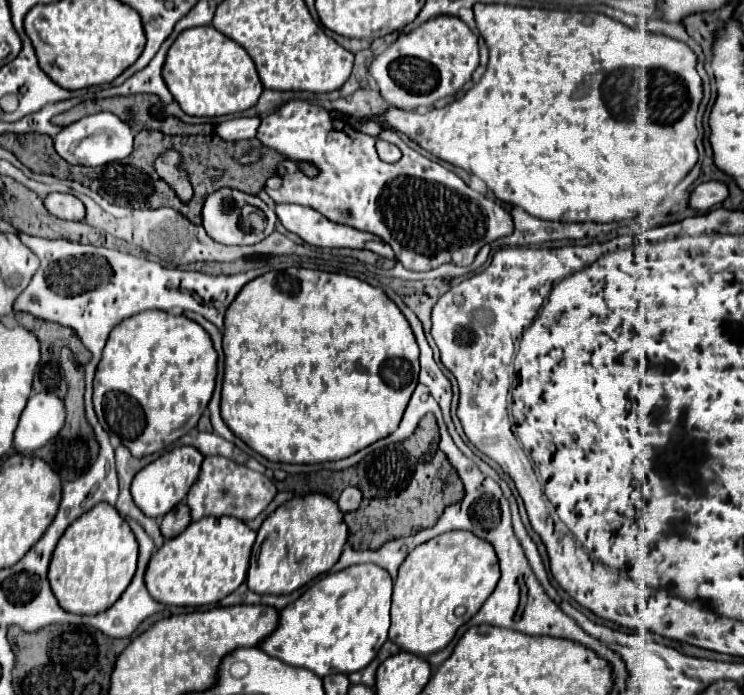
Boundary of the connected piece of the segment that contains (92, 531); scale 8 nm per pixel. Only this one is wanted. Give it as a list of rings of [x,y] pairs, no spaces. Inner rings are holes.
[[[96,504],[74,520],[62,534],[48,570],[58,604],[72,614],[98,614],[108,610],[128,588],[138,558],[138,542],[126,520],[110,504]]]

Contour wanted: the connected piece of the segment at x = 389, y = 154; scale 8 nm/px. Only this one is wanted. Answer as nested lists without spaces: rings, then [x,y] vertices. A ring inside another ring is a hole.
[[[380,139],[376,142],[376,149],[380,159],[388,163],[397,162],[402,156],[401,151],[395,145]]]

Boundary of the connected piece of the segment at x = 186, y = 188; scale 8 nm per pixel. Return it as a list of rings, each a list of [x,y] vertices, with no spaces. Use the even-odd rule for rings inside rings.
[[[156,164],[156,172],[176,192],[176,196],[182,202],[190,202],[192,200],[192,196],[194,196],[192,186],[186,180],[186,174],[182,174],[180,170],[174,170],[174,164]]]

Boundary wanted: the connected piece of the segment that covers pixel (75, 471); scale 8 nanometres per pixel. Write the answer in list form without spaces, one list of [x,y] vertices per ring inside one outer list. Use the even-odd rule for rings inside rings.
[[[64,346],[62,352],[60,352],[60,356],[62,356],[60,364],[64,368],[66,384],[68,384],[68,394],[64,398],[64,404],[66,404],[66,424],[64,424],[64,428],[60,430],[60,434],[52,442],[48,442],[46,446],[42,446],[34,454],[40,456],[42,460],[46,460],[60,474],[60,478],[64,482],[68,482],[68,480],[74,480],[76,476],[80,476],[84,470],[88,470],[88,466],[92,466],[92,462],[98,456],[100,446],[96,442],[92,426],[88,424],[88,420],[84,416],[84,370],[76,364],[70,348]]]

